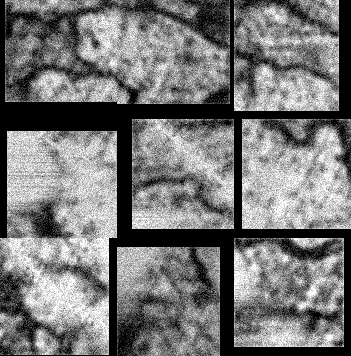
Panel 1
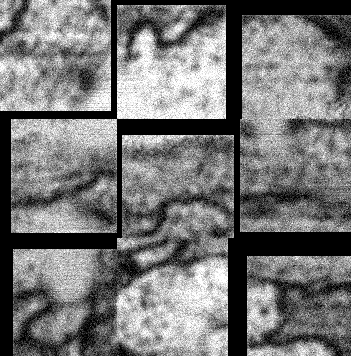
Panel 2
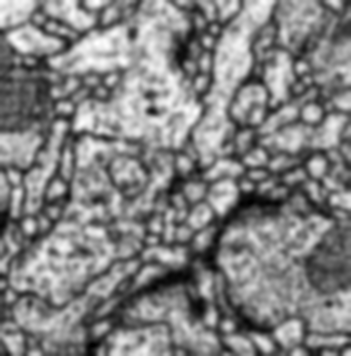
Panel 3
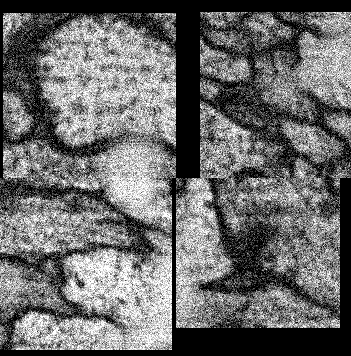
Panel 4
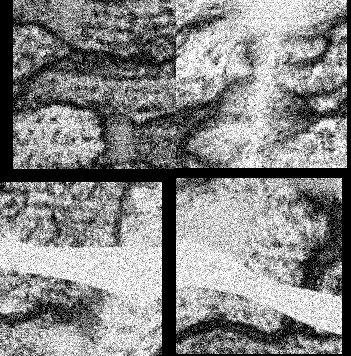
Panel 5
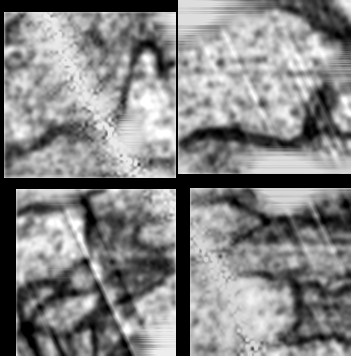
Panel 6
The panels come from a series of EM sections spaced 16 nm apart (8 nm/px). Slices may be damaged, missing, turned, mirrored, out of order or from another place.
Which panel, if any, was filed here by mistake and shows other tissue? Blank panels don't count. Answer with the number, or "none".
3

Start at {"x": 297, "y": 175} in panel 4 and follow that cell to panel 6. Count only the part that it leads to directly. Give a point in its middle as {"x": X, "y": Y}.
{"x": 81, "y": 341}

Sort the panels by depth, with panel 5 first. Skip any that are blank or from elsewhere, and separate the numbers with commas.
5, 6, 2, 4, 1

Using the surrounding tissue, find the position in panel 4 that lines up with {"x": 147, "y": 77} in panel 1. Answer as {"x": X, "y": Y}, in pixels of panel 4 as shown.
{"x": 141, "y": 316}

